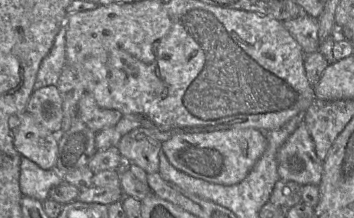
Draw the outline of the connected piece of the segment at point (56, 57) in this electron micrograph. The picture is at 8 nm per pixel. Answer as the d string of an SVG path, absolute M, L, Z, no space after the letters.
M64 24L56 35L50 52L41 62L34 90L51 85L56 86L60 74L66 65L66 33L67 27Z

